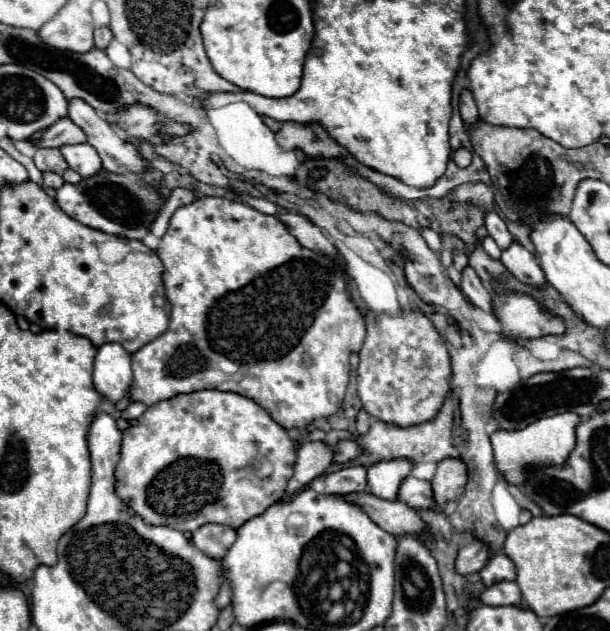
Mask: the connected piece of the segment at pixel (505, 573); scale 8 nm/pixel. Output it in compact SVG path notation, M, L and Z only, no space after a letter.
M500 551L500 553L496 553L496 555L490 557L490 561L486 563L486 567L480 571L480 577L482 577L482 581L484 581L486 585L492 585L492 583L504 581L504 579L506 579L506 581L508 581L508 579L514 581L514 577L516 577L516 567L514 567L512 559Z

